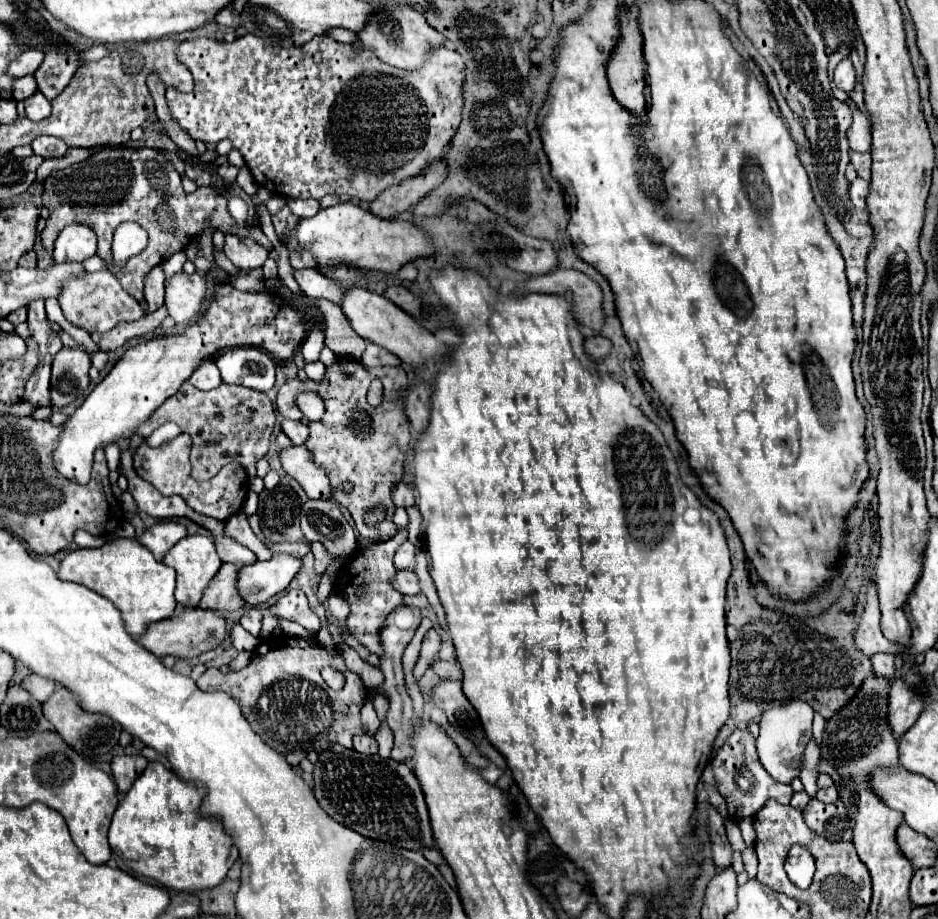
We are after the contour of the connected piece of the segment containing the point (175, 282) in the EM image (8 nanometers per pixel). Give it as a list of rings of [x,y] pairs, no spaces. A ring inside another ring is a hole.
[[[177,274],[165,282],[165,306],[177,326],[195,324],[211,298],[211,286],[201,274]]]

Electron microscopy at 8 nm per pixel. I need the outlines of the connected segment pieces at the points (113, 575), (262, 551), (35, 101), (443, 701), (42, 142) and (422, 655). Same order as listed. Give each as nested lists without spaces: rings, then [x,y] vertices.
[[[121,538],[117,542],[109,542],[109,544],[103,544],[101,548],[75,548],[71,550],[63,562],[61,562],[61,568],[57,572],[57,576],[61,580],[69,580],[69,582],[79,582],[91,590],[95,590],[97,594],[109,598],[123,614],[123,620],[125,620],[125,628],[127,632],[133,636],[133,638],[139,638],[147,632],[149,624],[153,622],[159,622],[159,620],[165,620],[169,616],[173,616],[175,612],[175,598],[173,598],[173,592],[175,592],[175,570],[159,560],[153,558],[153,554],[143,548],[137,540],[131,540],[131,538]]]
[[[241,510],[227,520],[225,532],[229,532],[229,536],[235,538],[239,544],[243,544],[249,550],[253,550],[255,556],[257,556],[257,560],[269,560],[271,558],[271,550],[253,534],[247,516]]]
[[[37,92],[25,100],[25,110],[27,110],[27,118],[37,122],[51,114],[51,102],[41,92]]]
[[[443,680],[439,686],[435,686],[433,700],[441,710],[445,710],[449,724],[459,734],[463,734],[473,742],[481,742],[485,738],[479,714],[465,698],[459,680]]]
[[[39,136],[33,144],[31,144],[33,152],[43,156],[43,158],[61,158],[67,152],[67,144],[59,138],[51,138],[51,136]]]
[[[431,628],[431,630],[425,634],[425,638],[423,638],[421,652],[419,652],[419,660],[417,660],[415,670],[413,670],[415,680],[419,680],[419,678],[425,674],[425,670],[427,670],[427,668],[431,666],[431,662],[435,660],[439,648],[441,648],[441,636],[439,636],[439,632],[437,632],[435,628]]]

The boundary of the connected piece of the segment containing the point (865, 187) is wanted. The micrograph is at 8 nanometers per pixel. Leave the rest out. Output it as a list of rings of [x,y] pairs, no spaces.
[[[855,178],[851,184],[849,184],[849,196],[851,196],[851,202],[855,206],[855,210],[859,212],[865,212],[867,210],[867,196],[869,196],[869,182],[863,180],[863,178]]]

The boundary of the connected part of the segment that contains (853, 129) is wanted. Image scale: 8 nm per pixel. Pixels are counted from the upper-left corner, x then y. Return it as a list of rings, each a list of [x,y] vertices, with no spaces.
[[[853,110],[853,124],[847,130],[847,140],[851,150],[859,152],[871,150],[871,128],[867,124],[867,118],[859,110]]]

